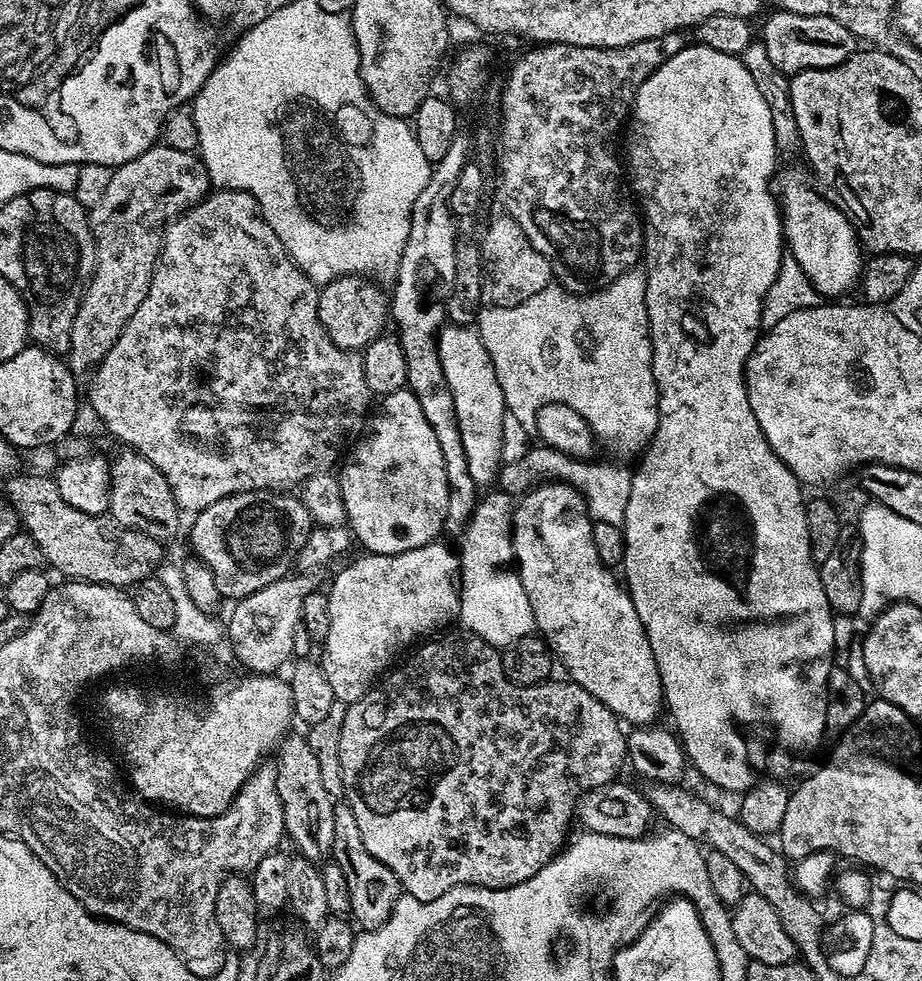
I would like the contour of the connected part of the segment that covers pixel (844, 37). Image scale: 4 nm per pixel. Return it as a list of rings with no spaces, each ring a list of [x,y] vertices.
[[[783,10],[773,11],[773,16],[764,24],[764,36],[762,43],[766,46],[766,54],[770,54],[770,62],[779,72],[795,74],[804,72],[808,68],[829,68],[846,62],[858,50],[858,37],[842,22],[834,22],[829,16],[807,16],[806,14],[794,14]]]

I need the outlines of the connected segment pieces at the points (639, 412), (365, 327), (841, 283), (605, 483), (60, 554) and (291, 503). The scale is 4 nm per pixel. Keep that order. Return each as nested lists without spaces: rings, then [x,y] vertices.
[[[643,271],[623,272],[614,282],[595,292],[577,294],[567,288],[549,286],[518,306],[484,306],[474,327],[480,333],[482,346],[486,346],[486,354],[490,354],[490,362],[494,362],[494,374],[498,374],[498,386],[502,386],[504,406],[511,419],[513,416],[520,424],[527,420],[529,423],[535,421],[542,406],[565,404],[586,418],[597,441],[604,443],[605,440],[616,452],[641,449],[656,435],[660,406],[652,369],[652,339],[648,337]]]
[[[340,276],[337,280],[323,285],[319,289],[318,318],[330,338],[330,342],[337,344],[345,350],[363,350],[371,340],[385,331],[384,323],[387,325],[390,320],[390,300],[379,283],[373,282],[369,277],[363,276]]]
[[[803,167],[788,168],[778,176],[778,203],[780,206],[780,219],[782,221],[782,240],[787,251],[802,266],[802,274],[810,278],[816,291],[824,298],[840,298],[843,292],[848,292],[857,287],[860,279],[860,269],[864,267],[865,257],[860,256],[862,245],[856,237],[856,229],[852,227],[851,220],[836,207],[830,200],[825,200],[823,195],[814,187],[809,173]]]
[[[535,446],[516,465],[505,463],[498,477],[498,484],[505,492],[523,494],[533,487],[534,482],[569,484],[580,491],[586,502],[588,515],[595,522],[614,522],[623,525],[626,518],[626,502],[630,498],[632,478],[629,469],[611,468],[608,464],[588,464],[587,459],[567,456],[556,448]]]
[[[13,475],[3,481],[5,492],[3,495],[15,508],[23,531],[32,536],[34,542],[41,548],[45,561],[49,565],[52,563],[61,572],[61,577],[89,580],[92,584],[109,584],[111,588],[128,590],[140,581],[151,577],[165,559],[164,552],[160,549],[163,548],[161,541],[150,538],[142,532],[136,532],[132,528],[124,528],[107,515],[91,516],[82,514],[82,510],[74,510],[74,506],[70,506],[70,502],[66,502],[62,494],[58,494],[58,486],[51,475],[20,475]]]
[[[267,488],[222,498],[195,513],[193,520],[193,553],[210,566],[221,597],[232,602],[288,576],[314,527],[299,495]]]

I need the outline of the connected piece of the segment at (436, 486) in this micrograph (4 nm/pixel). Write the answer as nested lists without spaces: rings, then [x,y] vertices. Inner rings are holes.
[[[406,386],[399,388],[386,394],[379,404],[380,409],[371,413],[366,427],[359,433],[361,436],[356,449],[343,457],[338,475],[342,486],[342,502],[346,502],[347,527],[355,543],[361,544],[364,547],[361,549],[369,553],[389,556],[426,546],[439,537],[436,535],[444,532],[448,483],[442,462],[442,446],[438,446],[438,438],[434,438],[426,422],[426,414],[422,414],[422,406],[418,406],[418,398],[414,398],[412,391]]]

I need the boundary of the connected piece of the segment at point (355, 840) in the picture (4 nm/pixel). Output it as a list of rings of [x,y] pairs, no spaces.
[[[347,802],[337,803],[334,810],[331,859],[342,866],[342,874],[346,874],[346,886],[350,886],[351,919],[364,930],[380,928],[390,918],[396,899],[402,895],[402,889],[394,873],[385,864],[378,862],[378,858],[374,858],[370,850],[366,850],[366,842],[362,842],[362,833],[354,818],[354,810],[350,810]]]

